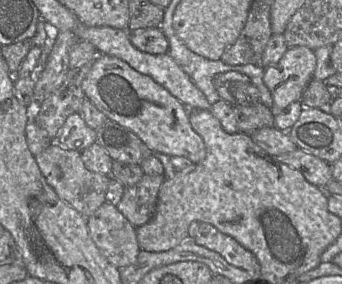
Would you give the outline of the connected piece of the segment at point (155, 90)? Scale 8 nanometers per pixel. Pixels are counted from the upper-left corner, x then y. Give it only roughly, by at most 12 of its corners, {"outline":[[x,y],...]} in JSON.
{"outline":[[98,54],[85,99],[153,153],[205,159],[188,108]]}

